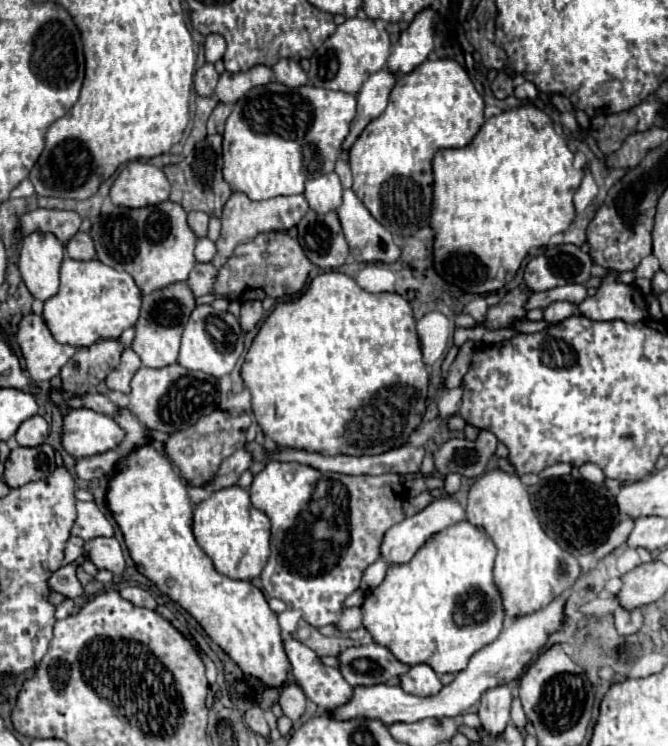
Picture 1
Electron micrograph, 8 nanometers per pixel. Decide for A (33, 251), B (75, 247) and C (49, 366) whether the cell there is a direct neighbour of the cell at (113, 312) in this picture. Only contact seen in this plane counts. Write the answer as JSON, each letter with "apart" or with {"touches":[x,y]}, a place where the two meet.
{"A":{"touches":[58,279]},"B":{"touches":[79,260]},"C":{"touches":[53,335]}}

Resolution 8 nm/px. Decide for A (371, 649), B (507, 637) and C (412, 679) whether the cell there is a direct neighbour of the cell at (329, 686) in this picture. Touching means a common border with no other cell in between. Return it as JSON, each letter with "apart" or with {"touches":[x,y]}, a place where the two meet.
{"A":{"touches":[344,678]},"B":{"touches":[346,702]},"C":"apart"}

